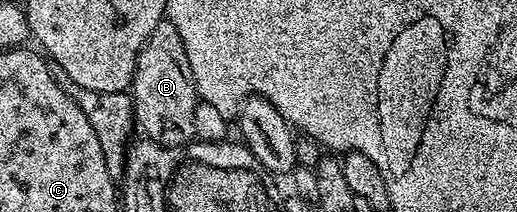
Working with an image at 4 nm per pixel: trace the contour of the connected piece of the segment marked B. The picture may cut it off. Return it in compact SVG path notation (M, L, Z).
M166 19L160 21L150 39L146 39L136 60L130 92L136 112L135 124L147 140L179 149L195 138L196 84L190 71L190 59L186 59L186 47L182 47L182 35L178 35L178 27L174 27L174 23Z

